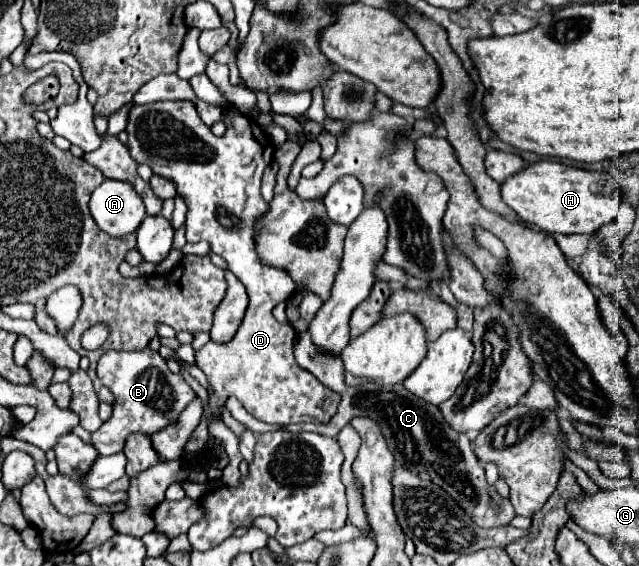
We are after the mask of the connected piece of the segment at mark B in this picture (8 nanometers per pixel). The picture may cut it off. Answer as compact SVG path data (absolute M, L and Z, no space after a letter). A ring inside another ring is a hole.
M144 348L140 352L108 350L100 356L96 372L100 382L116 398L112 404L110 420L104 422L92 434L92 444L102 456L122 452L124 440L130 432L142 430L146 434L154 434L164 426L172 424L178 414L186 408L186 404L196 396L196 392L186 384L182 374L172 374L166 366L166 360L150 348Z

